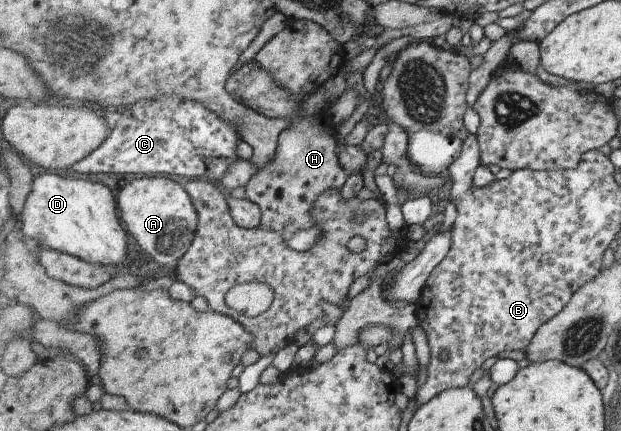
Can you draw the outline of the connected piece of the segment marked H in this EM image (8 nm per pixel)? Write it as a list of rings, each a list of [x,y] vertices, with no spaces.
[[[319,113],[308,119],[291,118],[291,125],[280,137],[274,161],[264,171],[255,173],[246,187],[246,197],[260,207],[262,226],[282,233],[286,239],[298,231],[316,226],[312,217],[314,203],[328,189],[343,191],[347,175],[336,155],[336,139],[326,133]]]

